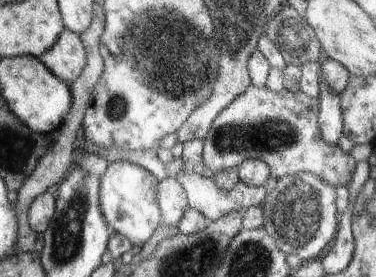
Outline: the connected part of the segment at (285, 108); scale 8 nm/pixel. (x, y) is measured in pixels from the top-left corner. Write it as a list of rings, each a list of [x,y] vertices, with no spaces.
[[[251,83],[248,89],[225,107],[212,122],[212,127],[203,140],[203,163],[215,174],[225,169],[238,169],[246,158],[259,159],[268,164],[271,175],[276,178],[308,172],[334,188],[348,187],[353,179],[356,162],[352,156],[344,153],[339,145],[328,145],[322,139],[318,114],[318,99],[308,97],[302,91],[290,92],[282,88],[282,91],[274,93],[266,87],[259,88]]]

